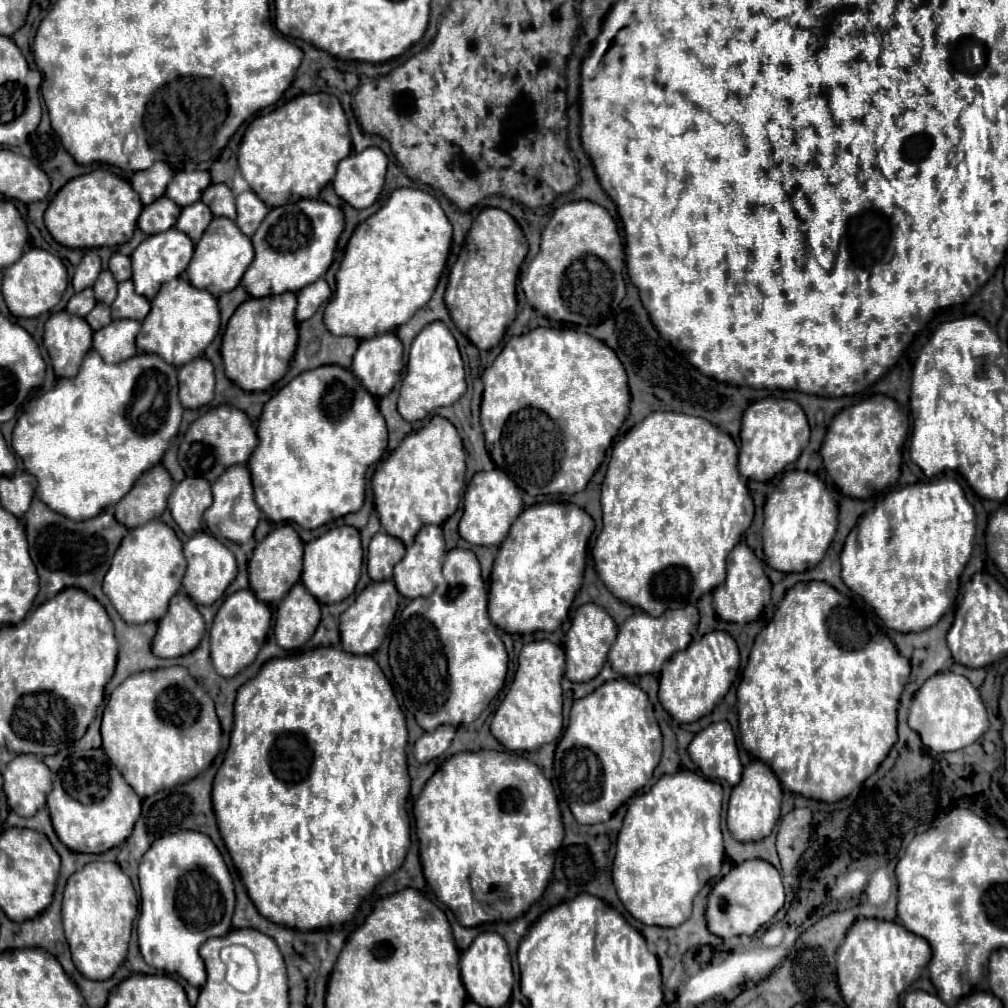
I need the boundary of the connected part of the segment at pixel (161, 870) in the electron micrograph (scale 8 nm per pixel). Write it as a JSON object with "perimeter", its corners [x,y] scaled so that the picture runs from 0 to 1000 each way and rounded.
{"perimeter":[[[197,824],[164,828],[142,848],[138,878],[140,904],[136,930],[144,955],[199,979],[203,975],[203,957],[197,949],[197,939],[205,932],[219,930],[229,922],[233,902],[231,874],[217,842]]]}

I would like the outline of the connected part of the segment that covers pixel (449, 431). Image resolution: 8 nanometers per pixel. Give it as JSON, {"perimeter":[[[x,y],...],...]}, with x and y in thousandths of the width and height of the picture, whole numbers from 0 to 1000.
{"perimeter":[[[432,412],[424,424],[406,430],[398,441],[376,459],[368,481],[380,525],[404,543],[410,541],[418,521],[441,519],[453,507],[461,485],[461,445],[449,420]]]}

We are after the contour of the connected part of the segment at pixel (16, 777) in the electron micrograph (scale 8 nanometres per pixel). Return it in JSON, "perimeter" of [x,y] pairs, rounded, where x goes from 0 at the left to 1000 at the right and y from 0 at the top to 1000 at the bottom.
{"perimeter":[[[33,749],[15,751],[5,767],[5,789],[9,801],[21,811],[33,811],[51,787],[51,765],[49,761]]]}

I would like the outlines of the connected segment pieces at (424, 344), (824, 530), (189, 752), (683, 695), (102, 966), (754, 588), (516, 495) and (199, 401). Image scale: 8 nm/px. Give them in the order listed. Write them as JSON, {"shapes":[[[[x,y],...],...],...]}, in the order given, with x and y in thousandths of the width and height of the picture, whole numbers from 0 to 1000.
{"shapes":[[[[430,318],[430,322],[418,326],[418,330],[410,336],[404,358],[404,372],[396,388],[396,410],[406,420],[418,418],[430,406],[449,402],[461,390],[461,386],[461,364],[453,340],[438,318]]],[[[783,467],[759,497],[757,549],[765,564],[787,568],[809,563],[830,527],[830,499],[818,479],[801,467]]],[[[166,662],[140,666],[126,672],[110,688],[100,715],[101,742],[118,767],[132,779],[134,787],[144,793],[162,783],[182,779],[209,759],[219,743],[219,719],[207,688],[188,670],[184,662]]],[[[705,626],[659,659],[654,674],[654,695],[670,715],[688,717],[703,709],[719,691],[733,668],[733,661],[734,649],[727,632],[719,626]]],[[[92,854],[66,872],[63,886],[63,920],[72,955],[86,971],[104,973],[124,953],[134,908],[134,882],[116,856]]],[[[733,539],[721,553],[721,574],[707,586],[707,602],[717,616],[725,618],[745,618],[749,616],[759,598],[765,592],[765,576],[757,566],[757,559],[749,553],[749,549],[741,543],[741,539]]],[[[495,465],[471,469],[459,493],[459,513],[455,519],[455,529],[469,541],[497,541],[505,529],[505,523],[517,507],[517,485],[513,485],[513,481],[509,481],[509,477],[501,473],[501,469],[497,469]]],[[[195,354],[178,366],[178,398],[184,406],[197,406],[211,396],[211,360]]]]}

